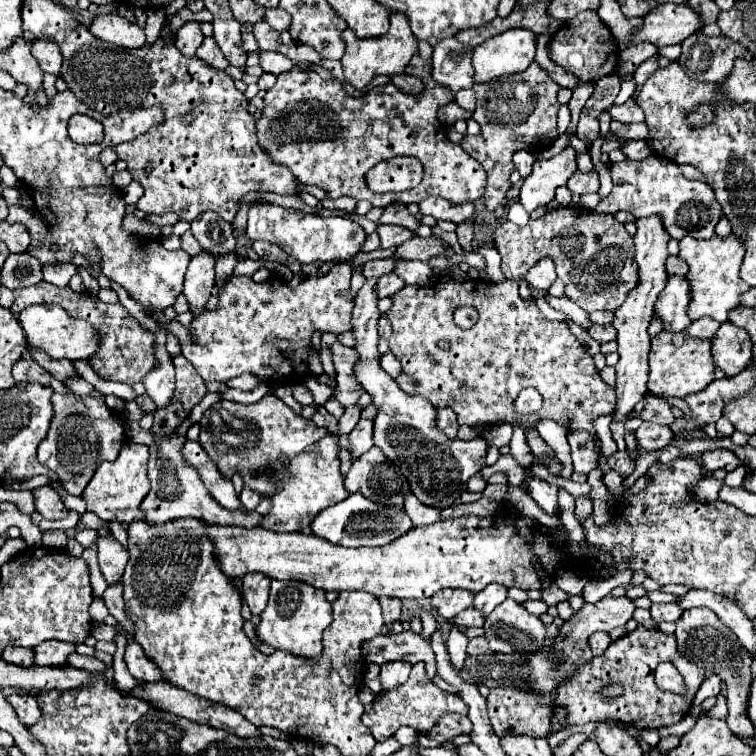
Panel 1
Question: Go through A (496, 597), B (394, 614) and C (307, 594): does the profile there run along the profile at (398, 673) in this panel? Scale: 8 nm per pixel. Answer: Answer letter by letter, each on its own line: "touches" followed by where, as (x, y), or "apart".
A: apart
B: apart
C: apart

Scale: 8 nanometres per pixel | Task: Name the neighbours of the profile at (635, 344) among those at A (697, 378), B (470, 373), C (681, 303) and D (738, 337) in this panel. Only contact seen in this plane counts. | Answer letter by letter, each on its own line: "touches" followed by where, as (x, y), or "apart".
A: touches (647, 365)
B: touches (614, 399)
C: touches (659, 293)
D: apart

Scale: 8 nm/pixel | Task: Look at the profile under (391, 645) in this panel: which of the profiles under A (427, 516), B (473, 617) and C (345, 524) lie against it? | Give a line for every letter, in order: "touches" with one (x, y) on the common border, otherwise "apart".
A: apart
B: apart
C: apart

